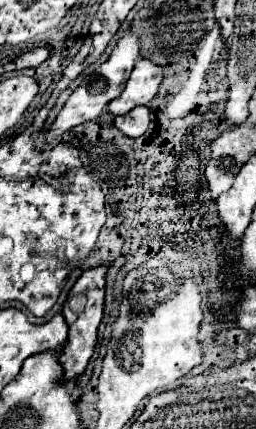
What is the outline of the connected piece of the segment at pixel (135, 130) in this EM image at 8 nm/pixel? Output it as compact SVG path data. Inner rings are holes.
M137 106L135 110L131 110L131 114L117 116L113 120L115 128L129 138L139 138L141 134L145 134L145 130L149 128L149 122L151 122L151 112L145 106Z

